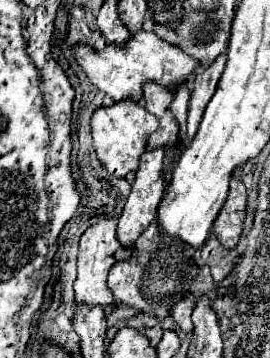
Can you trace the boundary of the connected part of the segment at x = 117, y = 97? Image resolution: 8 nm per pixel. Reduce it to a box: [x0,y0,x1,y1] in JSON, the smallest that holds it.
[73,31,199,101]

